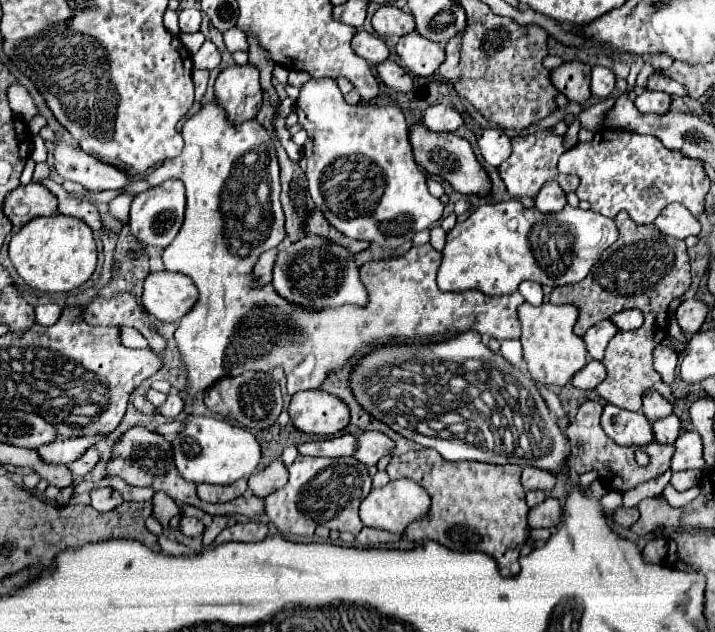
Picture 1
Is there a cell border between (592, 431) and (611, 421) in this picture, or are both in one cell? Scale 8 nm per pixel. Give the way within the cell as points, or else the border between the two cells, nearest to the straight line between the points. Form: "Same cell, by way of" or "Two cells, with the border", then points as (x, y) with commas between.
Two cells, with the border (603, 407), (601, 417), (602, 428), (616, 444), (625, 447), (642, 447), (655, 441)

